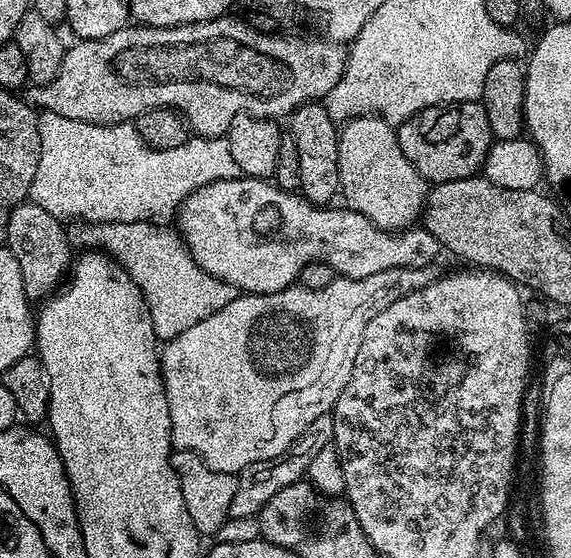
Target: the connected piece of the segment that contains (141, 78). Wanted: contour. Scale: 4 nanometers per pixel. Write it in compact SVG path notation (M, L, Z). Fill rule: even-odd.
M229 19L176 24L170 28L152 28L149 24L134 23L103 38L78 39L73 42L77 44L70 43L66 47L62 65L54 80L34 87L32 103L46 112L63 114L63 118L112 126L136 121L137 117L152 108L163 108L163 102L171 100L163 98L163 84L191 84L201 88L217 86L217 90L225 90L227 84L241 86L261 96L271 96L263 98L263 104L271 108L271 102L275 100L275 110L261 110L261 116L285 118L300 104L320 101L333 89L335 82L339 82L347 59L346 49L340 43L329 38L320 40L317 36L272 36L272 31L257 26L252 28L241 20Z

